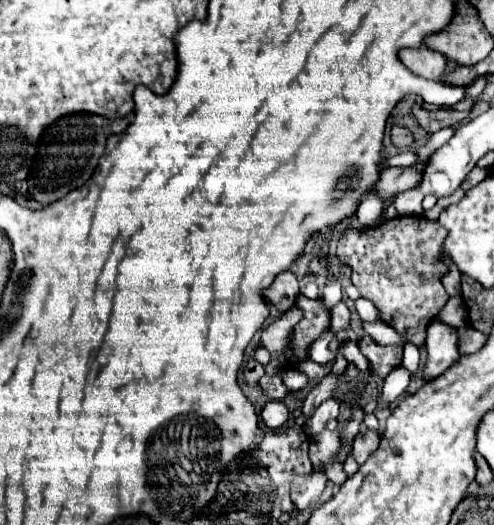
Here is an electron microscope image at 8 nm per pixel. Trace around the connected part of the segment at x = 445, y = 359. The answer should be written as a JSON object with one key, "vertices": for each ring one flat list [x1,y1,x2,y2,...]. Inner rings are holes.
{"vertices":[[432,321,426,335,426,365,422,369,424,381,430,381,446,371,460,357,458,353,458,335,454,327]]}

